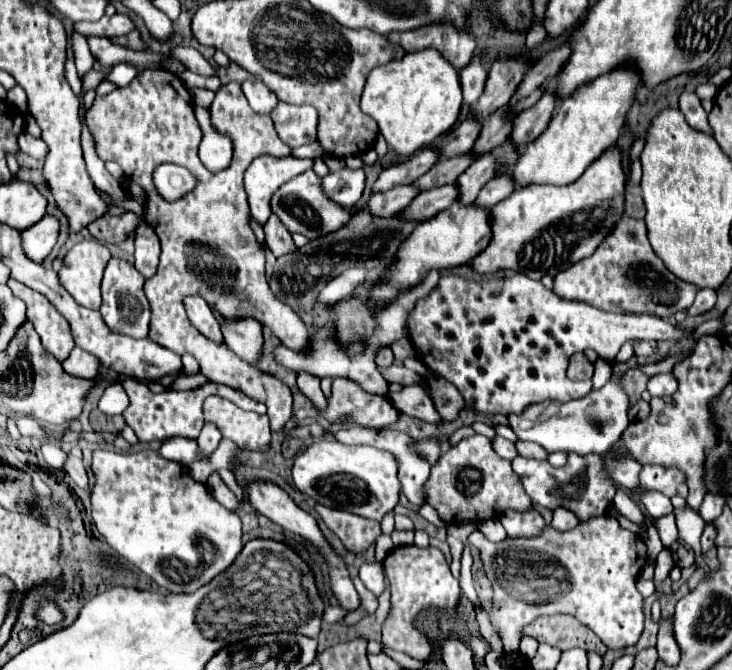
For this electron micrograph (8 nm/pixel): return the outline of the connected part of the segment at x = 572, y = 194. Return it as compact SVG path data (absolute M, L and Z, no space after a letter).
M606 151L598 157L574 183L556 187L556 185L528 185L514 191L508 199L500 201L490 211L490 243L472 259L472 269L476 273L496 273L500 269L526 271L532 279L542 279L544 275L554 275L564 263L576 263L582 257L588 257L598 247L600 239L608 235L614 223L622 215L624 205L624 169L620 163L618 151Z

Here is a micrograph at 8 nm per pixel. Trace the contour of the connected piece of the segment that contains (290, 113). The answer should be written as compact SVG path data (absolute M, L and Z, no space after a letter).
M278 103L272 111L272 121L278 137L288 147L300 147L316 141L318 113L310 105Z

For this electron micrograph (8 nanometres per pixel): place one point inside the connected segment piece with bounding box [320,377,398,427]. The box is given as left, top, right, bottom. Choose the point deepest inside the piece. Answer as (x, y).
(347, 400)

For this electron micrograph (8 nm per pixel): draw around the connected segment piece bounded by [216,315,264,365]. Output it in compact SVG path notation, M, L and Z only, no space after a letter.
M216 315L220 329L224 331L224 341L230 349L234 349L242 359L248 359L250 365L258 365L262 359L262 327L254 319L242 319L242 321L226 321Z

